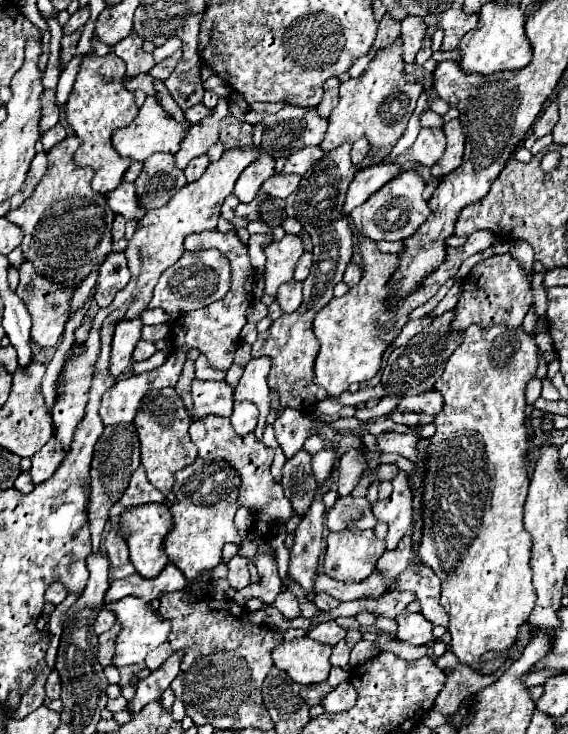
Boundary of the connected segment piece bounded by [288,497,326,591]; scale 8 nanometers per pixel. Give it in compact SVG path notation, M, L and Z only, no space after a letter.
M318 497L310 505L308 513L302 517L294 535L294 547L290 549L288 575L296 579L304 587L304 591L312 587L312 575L316 575L318 569L320 543L324 531L324 513L326 507L322 503L322 497Z

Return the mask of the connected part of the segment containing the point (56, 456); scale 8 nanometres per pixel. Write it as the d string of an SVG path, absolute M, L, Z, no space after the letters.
M50 439L32 457L32 467L30 467L32 483L40 483L40 481L48 479L56 471L56 467L62 463L62 459L64 459L64 453L60 451L60 447L56 447L56 439Z

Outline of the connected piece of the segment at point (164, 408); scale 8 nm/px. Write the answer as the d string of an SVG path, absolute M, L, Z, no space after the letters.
M172 387L164 389L150 389L146 397L142 399L142 407L134 417L134 427L138 431L140 439L140 459L146 469L146 475L150 483L160 489L168 501L174 499L172 493L172 483L174 483L174 473L184 469L188 463L192 463L198 455L196 445L188 437L188 427L192 419L182 403L182 399L176 395Z

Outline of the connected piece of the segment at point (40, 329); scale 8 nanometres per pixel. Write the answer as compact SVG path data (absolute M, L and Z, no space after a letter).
M26 261L20 265L18 271L20 271L20 283L18 283L16 295L24 301L28 313L32 317L30 337L42 349L56 347L56 343L58 343L58 339L60 339L60 335L64 331L66 319L68 319L68 303L70 303L72 295L64 295L64 291L56 291L56 283L48 283L48 279L40 277L36 273L36 269L30 263L26 263Z

